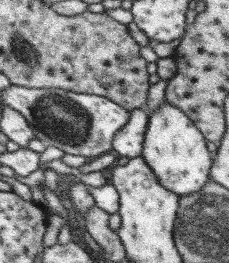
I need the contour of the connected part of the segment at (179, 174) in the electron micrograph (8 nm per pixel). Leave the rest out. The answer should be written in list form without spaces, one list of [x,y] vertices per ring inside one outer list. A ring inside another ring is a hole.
[[[164,100],[154,111],[147,114],[141,156],[164,189],[168,189],[178,197],[188,196],[200,191],[209,180],[209,169],[213,159],[204,142],[204,136],[192,120],[188,119],[180,108]]]

